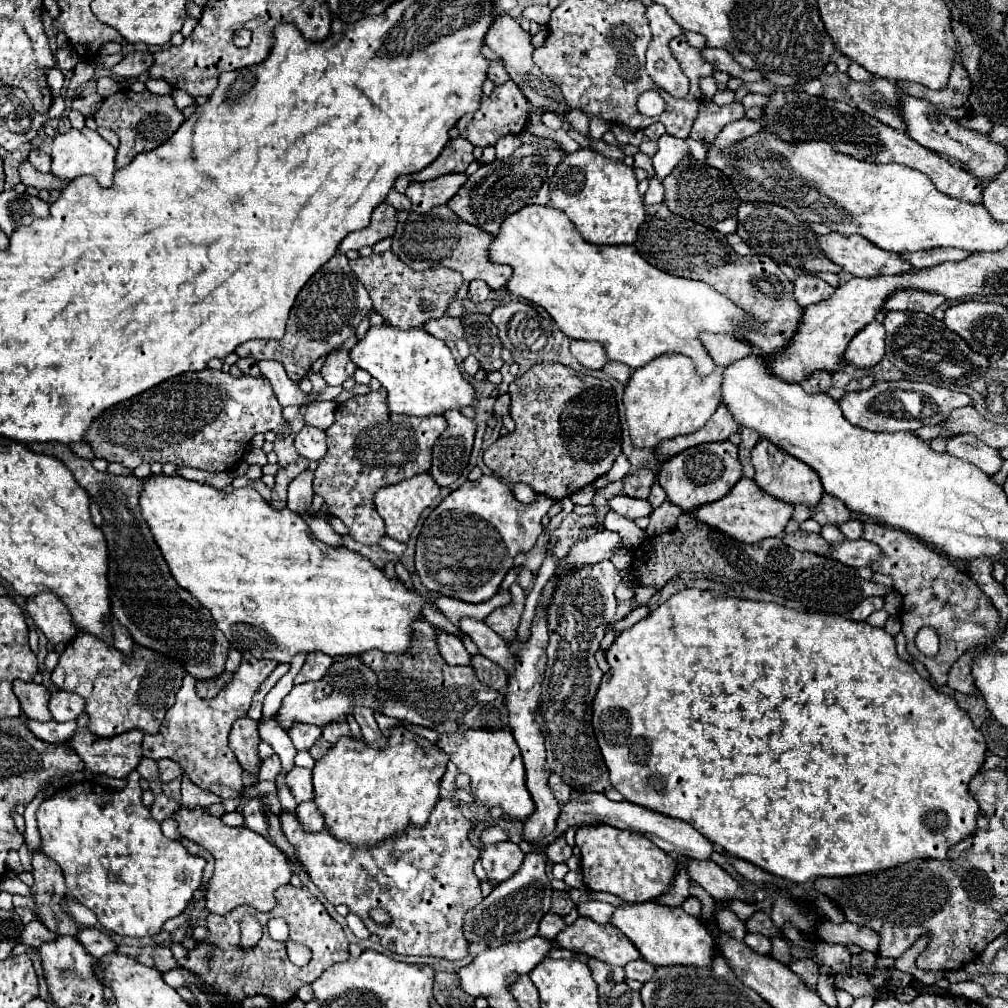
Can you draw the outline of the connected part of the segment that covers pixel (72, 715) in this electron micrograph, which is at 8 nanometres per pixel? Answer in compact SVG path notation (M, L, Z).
M55 691L51 695L51 715L55 721L73 721L85 711L85 699L77 693Z

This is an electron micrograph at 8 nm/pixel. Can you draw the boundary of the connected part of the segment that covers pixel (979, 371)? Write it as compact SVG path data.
M887 311L883 327L887 331L887 359L907 375L925 377L929 383L935 381L935 385L955 383L961 387L989 371L987 357L971 351L957 333L951 333L943 321L937 321L927 313Z

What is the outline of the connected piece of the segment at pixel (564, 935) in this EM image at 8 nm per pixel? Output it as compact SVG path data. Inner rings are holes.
M579 917L573 925L565 927L559 933L557 943L573 953L583 953L619 967L641 959L641 953L627 937L623 937L623 933L619 933L619 929L615 929L611 923L599 925L587 917Z

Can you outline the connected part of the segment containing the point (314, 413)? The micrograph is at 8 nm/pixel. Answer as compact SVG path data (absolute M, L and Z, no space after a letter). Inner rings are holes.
M319 401L319 403L307 405L307 409L305 409L305 423L325 431L333 423L335 407L337 405L333 401Z

